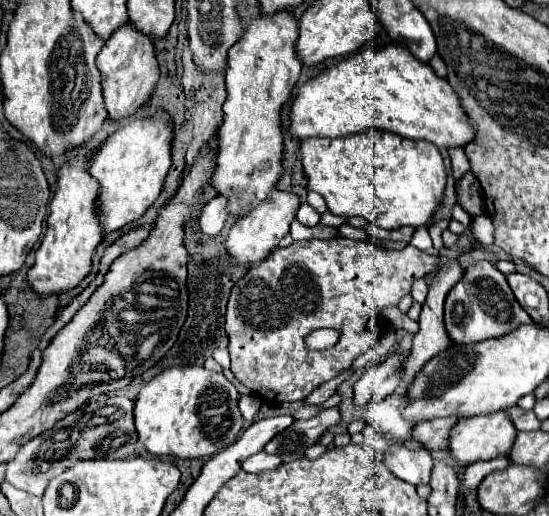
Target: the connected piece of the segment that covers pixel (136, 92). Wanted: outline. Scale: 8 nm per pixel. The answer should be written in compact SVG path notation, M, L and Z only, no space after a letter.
M123 23L105 41L103 49L97 55L97 67L103 77L103 97L111 119L121 119L131 115L139 105L143 105L149 99L159 79L153 39L145 37L133 23Z

